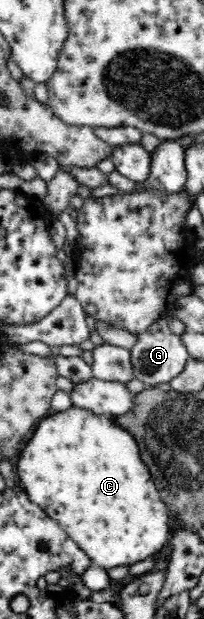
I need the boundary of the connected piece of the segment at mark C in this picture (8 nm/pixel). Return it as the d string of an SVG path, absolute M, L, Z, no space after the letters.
M72 404L68 410L51 413L42 424L35 427L34 436L24 443L26 448L20 450L18 464L16 464L16 472L20 476L20 484L22 488L28 492L30 501L34 500L38 506L42 506L44 511L48 513L50 518L54 518L56 522L60 522L60 526L68 532L68 536L80 546L80 550L84 550L84 554L88 556L92 564L98 565L104 570L108 568L118 568L118 566L134 566L147 558L160 557L160 550L164 548L164 544L169 541L170 535L170 511L169 506L162 500L162 495L159 493L158 487L152 480L152 474L148 470L148 466L142 462L140 454L138 454L138 444L135 438L126 432L122 427L118 426L115 420L107 415L94 414L92 410L78 405Z

